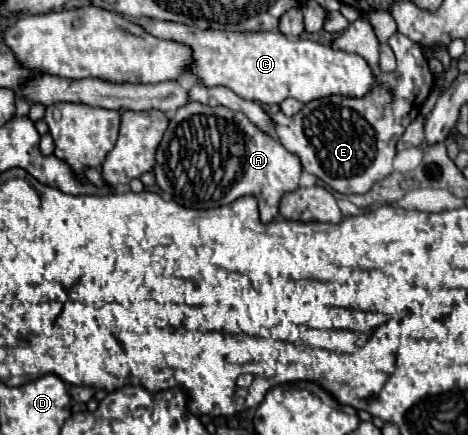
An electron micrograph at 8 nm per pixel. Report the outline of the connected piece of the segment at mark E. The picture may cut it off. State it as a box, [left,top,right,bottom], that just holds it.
[268,19,434,195]

